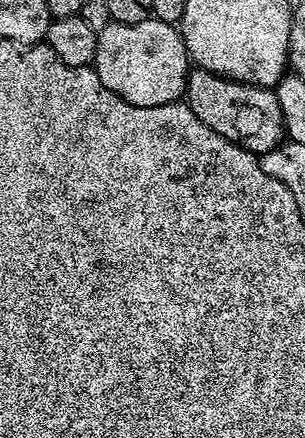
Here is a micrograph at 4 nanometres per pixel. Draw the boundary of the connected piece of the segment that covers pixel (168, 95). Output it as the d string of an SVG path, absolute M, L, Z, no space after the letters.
M149 17L137 23L108 22L97 34L98 53L94 69L122 101L135 107L157 107L177 102L188 84L190 60L184 38L173 24Z

